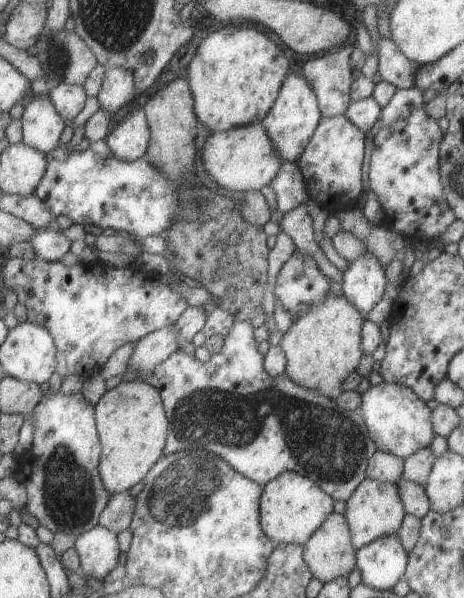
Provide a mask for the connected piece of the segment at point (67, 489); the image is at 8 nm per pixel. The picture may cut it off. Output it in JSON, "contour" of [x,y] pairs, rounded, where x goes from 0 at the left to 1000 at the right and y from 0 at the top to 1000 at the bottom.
{"contour":[[[125,654],[103,662],[69,691],[73,732],[69,747],[52,751],[37,771],[34,803],[63,821],[56,855],[116,893],[142,890],[162,898],[211,878],[241,824],[222,813],[213,793],[216,729],[209,726],[207,681],[172,654],[142,661]]]}

